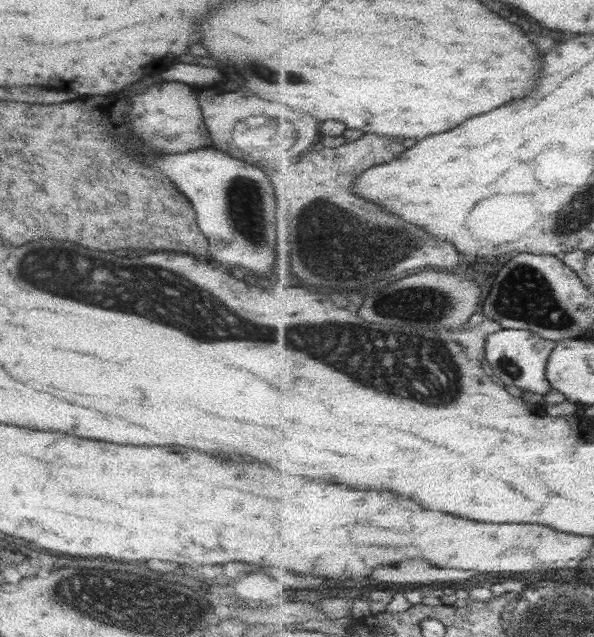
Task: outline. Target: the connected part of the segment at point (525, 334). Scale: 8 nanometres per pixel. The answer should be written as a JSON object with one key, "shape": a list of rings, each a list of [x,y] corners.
{"shape":[[[503,329],[486,338],[486,360],[494,368],[494,378],[499,384],[516,386],[543,396],[551,392],[552,384],[547,376],[548,360],[557,345],[558,342],[530,330]]]}

